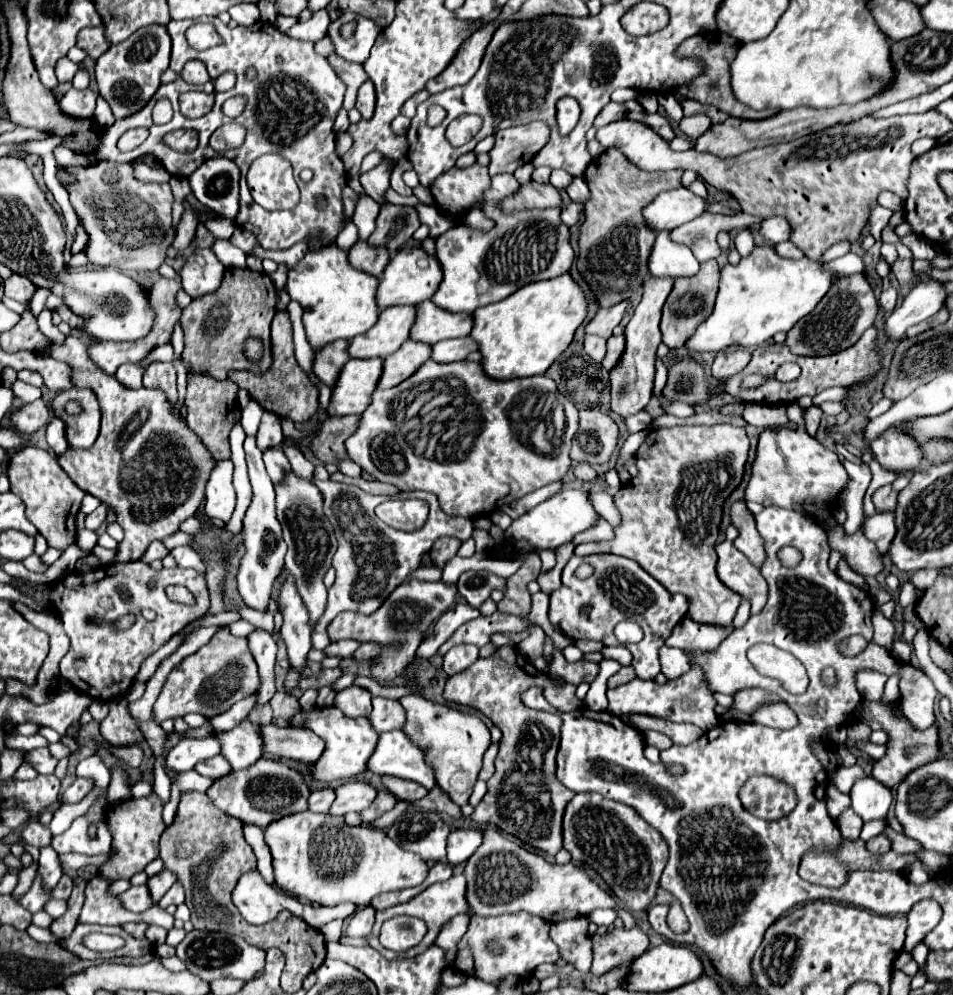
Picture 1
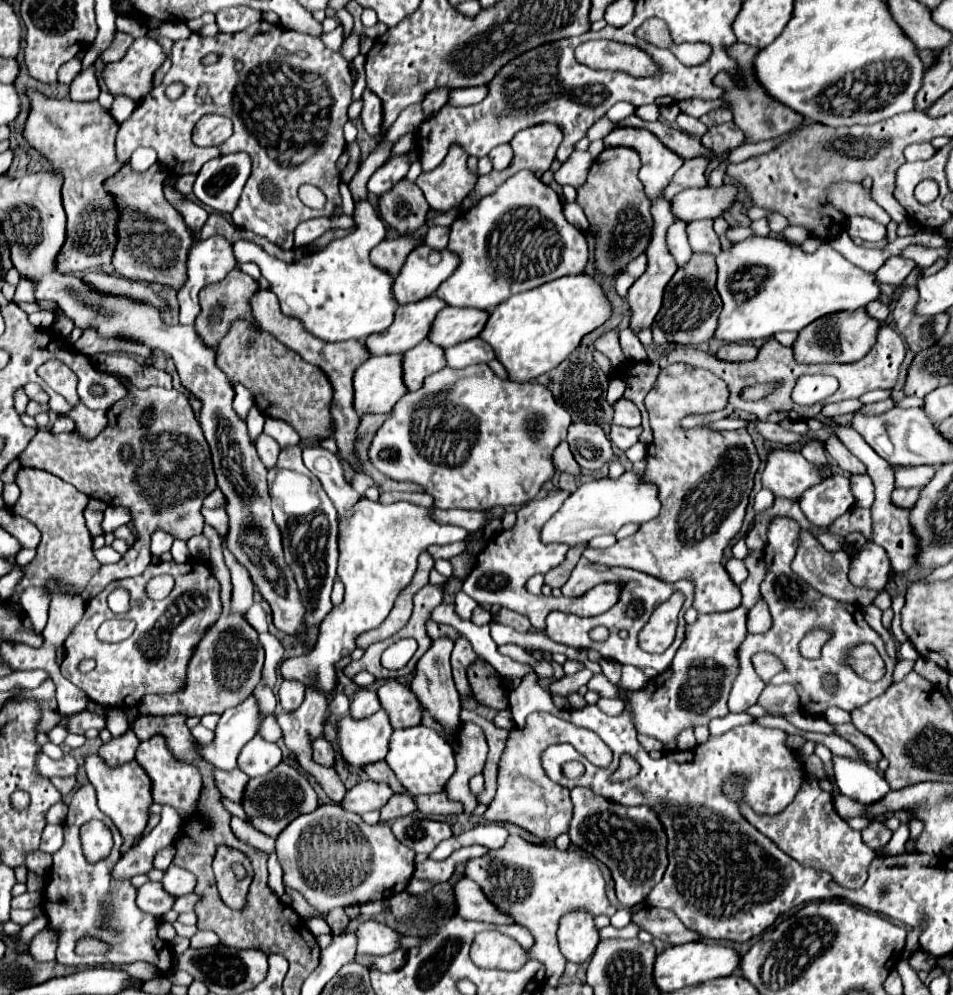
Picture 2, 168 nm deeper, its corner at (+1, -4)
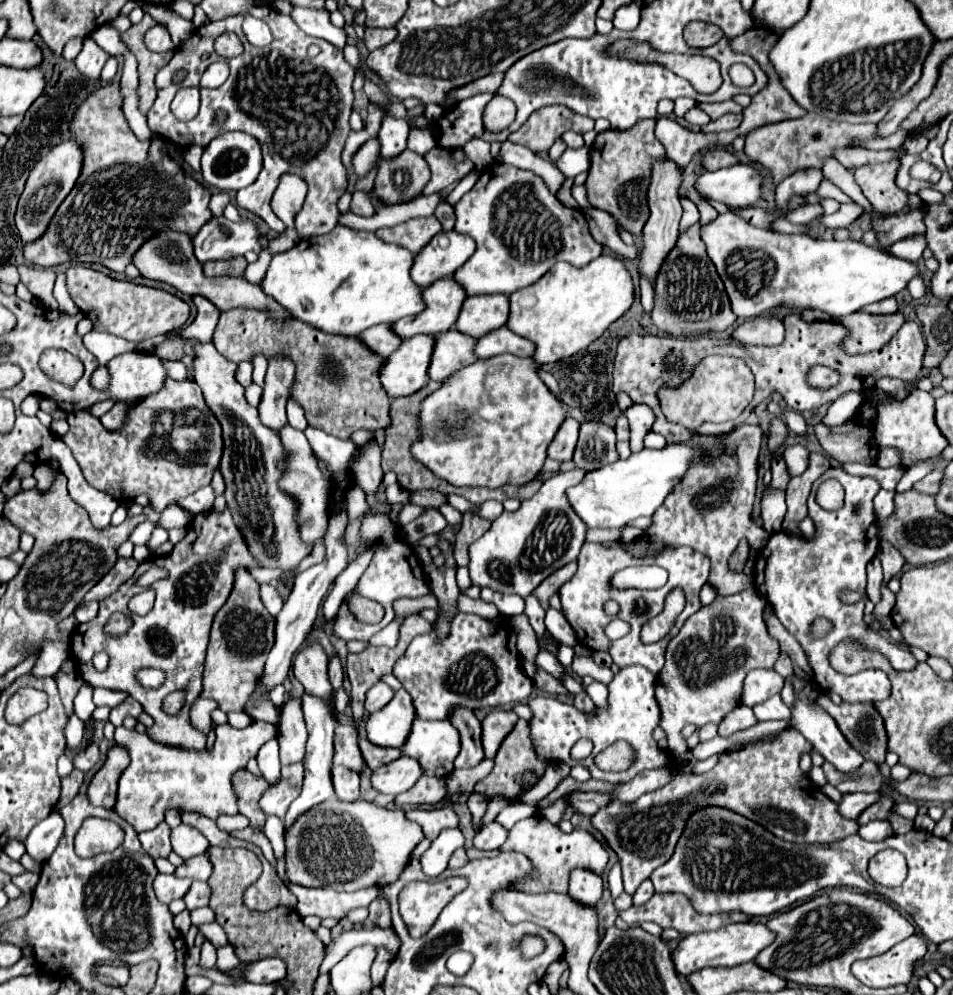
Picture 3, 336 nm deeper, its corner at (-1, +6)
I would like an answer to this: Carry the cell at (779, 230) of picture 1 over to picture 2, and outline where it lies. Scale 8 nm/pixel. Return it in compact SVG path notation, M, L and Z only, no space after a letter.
M788 226L782 236L788 240L788 242L794 242L794 244L802 244L810 234L806 234L806 228L802 226Z

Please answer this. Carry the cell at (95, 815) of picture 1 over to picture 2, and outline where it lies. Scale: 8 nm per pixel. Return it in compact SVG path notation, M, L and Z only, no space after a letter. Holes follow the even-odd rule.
M92 784L80 786L70 800L68 816L64 820L64 846L54 854L54 864L48 872L48 882L44 886L44 900L42 908L48 916L48 926L58 932L58 948L56 948L56 960L64 966L84 966L84 964L96 964L106 966L110 964L130 964L130 962L148 962L152 964L160 974L164 970L170 970L174 966L170 944L158 938L158 922L152 914L146 914L138 910L136 906L136 886L132 886L130 878L118 882L112 876L112 868L116 866L120 858L120 844L122 836L114 822L102 814L102 810L96 804L96 794ZM82 820L102 820L114 834L114 854L110 854L106 860L100 860L98 864L88 864L82 856L80 848L80 836L78 830L82 826ZM94 936L110 946L106 954L88 954L78 956L74 952L74 946L80 938Z

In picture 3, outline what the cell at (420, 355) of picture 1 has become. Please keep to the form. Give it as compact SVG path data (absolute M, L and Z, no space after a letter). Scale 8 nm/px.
M446 330L438 334L428 366L428 378L438 382L444 376L456 372L456 368L462 368L462 364L472 364L476 360L472 356L474 342L476 340L472 336L464 336L456 330Z

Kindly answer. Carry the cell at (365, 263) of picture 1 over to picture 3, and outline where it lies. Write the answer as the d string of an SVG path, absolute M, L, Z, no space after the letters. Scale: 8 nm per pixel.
M434 216L428 218L412 218L392 228L376 230L376 236L382 242L398 244L408 248L412 254L418 254L438 232L442 232L440 222Z

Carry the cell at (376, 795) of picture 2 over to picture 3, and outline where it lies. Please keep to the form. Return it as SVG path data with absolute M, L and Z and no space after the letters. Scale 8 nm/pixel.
M400 756L392 764L384 764L370 774L370 784L380 794L396 796L414 786L420 776L420 764L408 756Z

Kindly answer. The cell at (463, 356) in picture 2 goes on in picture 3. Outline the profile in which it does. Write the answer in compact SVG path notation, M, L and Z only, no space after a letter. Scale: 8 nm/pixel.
M504 326L480 336L474 344L474 356L476 358L492 358L492 356L498 356L498 354L530 356L532 350L534 348L524 338L516 336L514 332L510 332Z

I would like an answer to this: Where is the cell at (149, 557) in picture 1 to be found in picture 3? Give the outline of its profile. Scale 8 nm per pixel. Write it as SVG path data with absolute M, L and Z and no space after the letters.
M174 506L170 510L164 510L160 514L160 528L164 530L172 530L172 528L184 528L184 520L188 520L188 510L180 508L180 506Z

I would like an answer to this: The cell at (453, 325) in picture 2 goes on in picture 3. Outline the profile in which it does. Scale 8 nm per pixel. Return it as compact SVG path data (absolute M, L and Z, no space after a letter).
M504 294L470 296L462 304L454 330L478 338L490 330L504 326L506 320L508 320L508 296Z

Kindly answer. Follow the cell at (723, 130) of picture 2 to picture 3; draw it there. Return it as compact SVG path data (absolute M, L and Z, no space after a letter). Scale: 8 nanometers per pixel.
M728 114L718 120L712 120L710 124L702 126L702 132L724 132L724 130L734 130L742 122L742 114Z

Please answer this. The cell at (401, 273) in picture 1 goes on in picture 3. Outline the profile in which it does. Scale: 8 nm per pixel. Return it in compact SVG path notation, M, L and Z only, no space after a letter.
M454 230L444 234L444 236L450 240L446 248L442 248L438 244L440 236L434 236L422 248L422 252L416 254L412 270L410 270L412 282L416 286L426 288L426 286L430 286L432 282L436 282L440 278L452 276L474 254L476 244L474 244L472 238L468 238L464 234L458 234Z

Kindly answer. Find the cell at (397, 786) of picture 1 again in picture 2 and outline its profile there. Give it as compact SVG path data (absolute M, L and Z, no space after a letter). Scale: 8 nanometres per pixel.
M384 760L374 762L374 764L366 766L366 768L364 768L364 772L366 772L366 774L368 774L368 778L370 778L370 780L374 780L374 782L386 782L386 784L390 784L390 788L392 788L394 792L406 792L406 790L402 788L402 784L398 782L398 778L392 774L390 766L386 766L386 762L384 762Z

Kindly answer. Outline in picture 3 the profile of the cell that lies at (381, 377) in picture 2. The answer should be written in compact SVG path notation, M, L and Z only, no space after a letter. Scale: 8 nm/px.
M412 336L382 362L378 378L390 398L408 396L428 382L426 368L432 354L432 344L432 336Z

